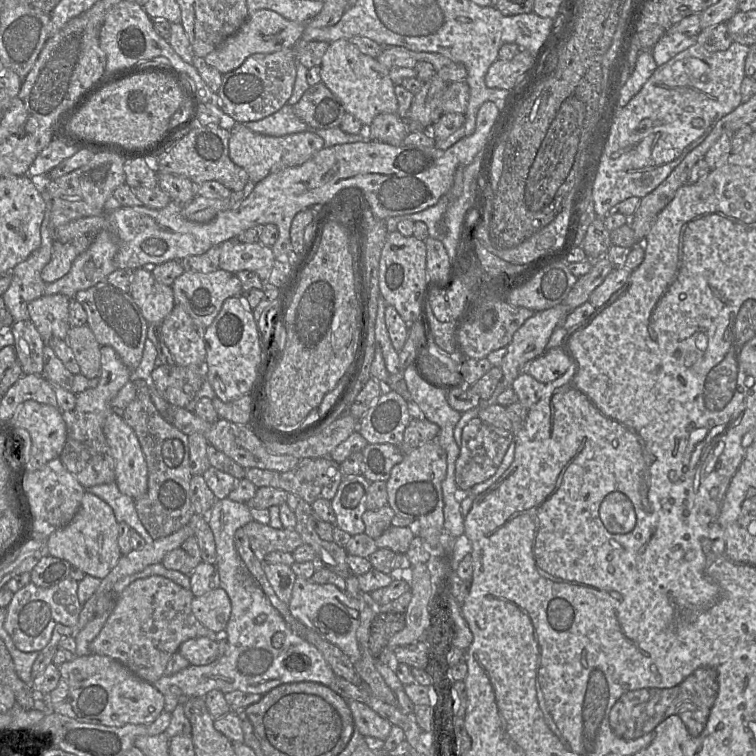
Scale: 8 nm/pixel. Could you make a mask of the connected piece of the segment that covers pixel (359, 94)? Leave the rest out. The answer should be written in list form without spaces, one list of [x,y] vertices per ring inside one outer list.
[[[348,39],[329,43],[320,64],[320,77],[321,82],[339,99],[345,112],[353,115],[364,127],[369,127],[379,114],[397,112],[395,85],[389,77],[389,69],[376,58],[363,54]]]

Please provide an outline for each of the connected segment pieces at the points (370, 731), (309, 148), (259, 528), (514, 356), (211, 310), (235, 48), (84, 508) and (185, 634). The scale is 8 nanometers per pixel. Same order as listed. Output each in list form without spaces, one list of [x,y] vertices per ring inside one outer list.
[[[348,701],[352,712],[354,726],[362,736],[374,737],[385,741],[392,724],[381,717],[365,702]]]
[[[237,123],[230,131],[229,157],[248,173],[252,183],[257,184],[271,173],[303,164],[323,147],[323,139],[312,132],[274,137],[255,133],[245,124]]]
[[[255,520],[243,527],[248,536],[251,549],[260,561],[273,551],[292,553],[303,544],[300,534],[295,529],[275,529],[270,525]]]
[[[560,303],[552,308],[535,312],[528,318],[524,324],[514,333],[512,341],[507,346],[507,353],[503,358],[500,366],[503,377],[501,383],[507,388],[512,386],[513,381],[521,374],[526,372],[527,365],[535,358],[541,356],[545,352],[546,345],[556,327],[562,325],[564,319],[572,310]]]
[[[217,269],[211,273],[184,272],[171,285],[175,304],[180,305],[202,327],[208,327],[218,313],[224,301],[240,296],[242,285],[236,274]]]
[[[259,9],[251,13],[236,33],[227,37],[204,59],[208,65],[214,67],[224,75],[239,68],[253,54],[270,54],[285,48],[292,48],[301,38],[306,24],[288,20],[273,10]]]
[[[85,492],[72,520],[47,538],[47,547],[50,556],[66,560],[87,575],[104,579],[122,556],[112,508],[96,495]]]
[[[159,575],[137,579],[117,597],[103,628],[90,643],[91,654],[108,656],[120,662],[140,679],[154,683],[163,675],[170,657],[188,639],[219,636],[204,627],[194,616],[190,589]]]

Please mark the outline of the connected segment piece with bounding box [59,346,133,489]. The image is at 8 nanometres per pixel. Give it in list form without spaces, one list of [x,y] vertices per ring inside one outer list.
[[[101,346],[100,351],[101,372],[98,385],[79,393],[74,409],[62,412],[66,425],[66,441],[59,459],[85,489],[115,481],[114,459],[103,433],[103,426],[106,417],[112,412],[111,400],[133,375],[112,347]]]

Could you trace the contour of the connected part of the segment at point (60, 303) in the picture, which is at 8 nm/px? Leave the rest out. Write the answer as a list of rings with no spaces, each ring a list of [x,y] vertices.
[[[62,294],[43,295],[27,306],[29,320],[33,323],[46,344],[51,340],[66,340],[71,328],[69,323],[70,299]]]

